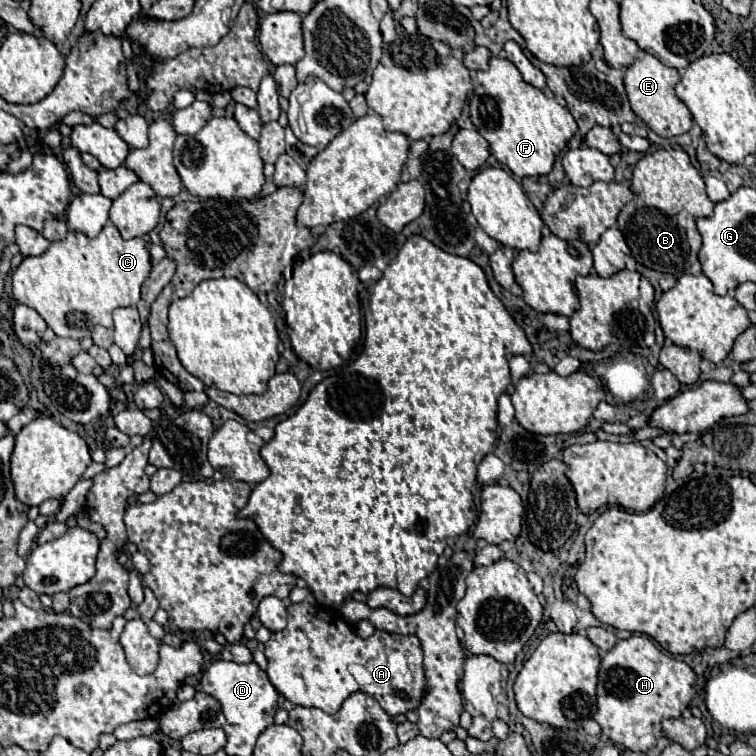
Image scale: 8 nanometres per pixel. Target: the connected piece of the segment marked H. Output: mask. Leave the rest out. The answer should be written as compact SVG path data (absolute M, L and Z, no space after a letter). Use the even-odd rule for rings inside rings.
M630 636L620 640L604 654L598 672L598 710L594 720L602 728L602 736L632 752L648 752L662 736L660 722L664 718L680 718L694 696L694 670L664 652L660 652L648 636Z

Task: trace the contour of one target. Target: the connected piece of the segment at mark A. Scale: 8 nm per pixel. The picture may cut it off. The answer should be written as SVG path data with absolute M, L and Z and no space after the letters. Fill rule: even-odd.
M310 602L290 604L288 622L300 624L288 624L266 642L266 674L272 686L292 704L314 706L326 714L336 714L352 692L362 690L374 696L390 716L418 708L426 680L422 648L416 636L376 630L370 638L360 638L344 618L334 618Z

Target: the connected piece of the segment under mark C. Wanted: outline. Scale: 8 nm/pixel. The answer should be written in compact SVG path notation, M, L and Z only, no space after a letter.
M108 222L96 238L88 238L82 232L70 230L62 242L50 244L44 256L24 258L22 264L12 274L12 294L20 304L34 308L46 320L46 324L54 330L56 336L82 340L90 336L92 328L98 324L112 328L114 326L112 310L138 304L142 282L148 278L150 270L152 270L152 260L150 260L150 252L146 248L144 238L124 240L118 228L112 222Z

